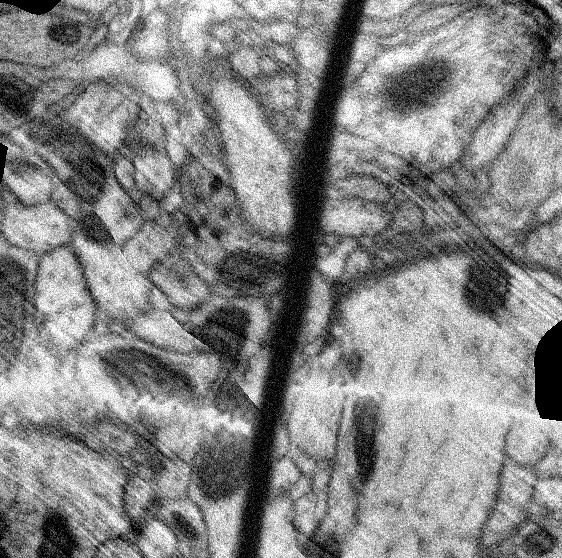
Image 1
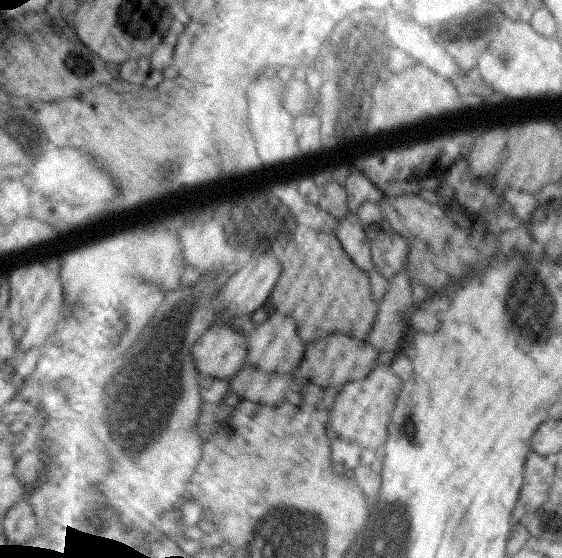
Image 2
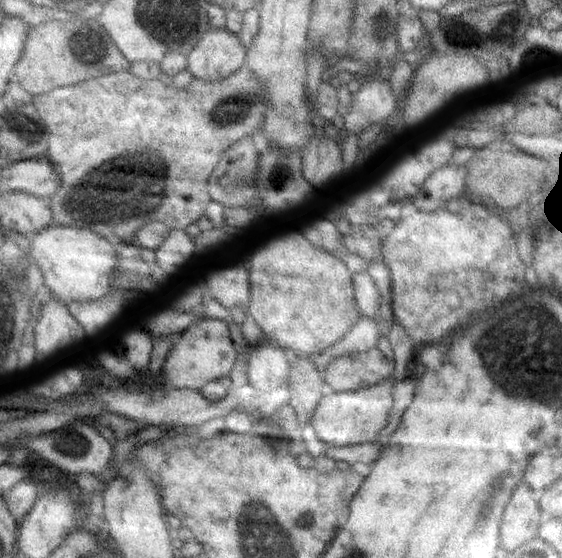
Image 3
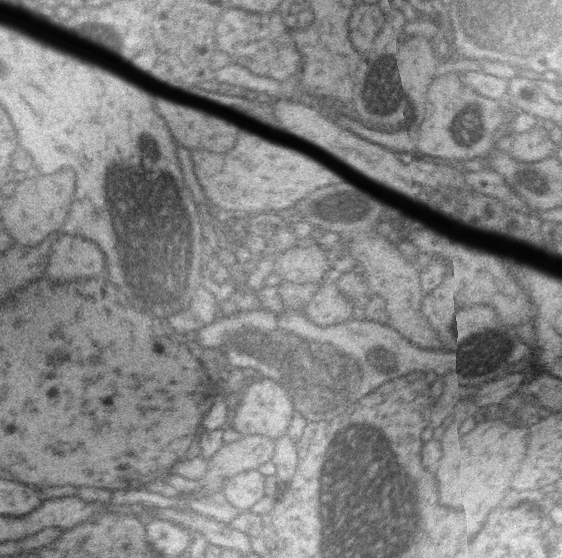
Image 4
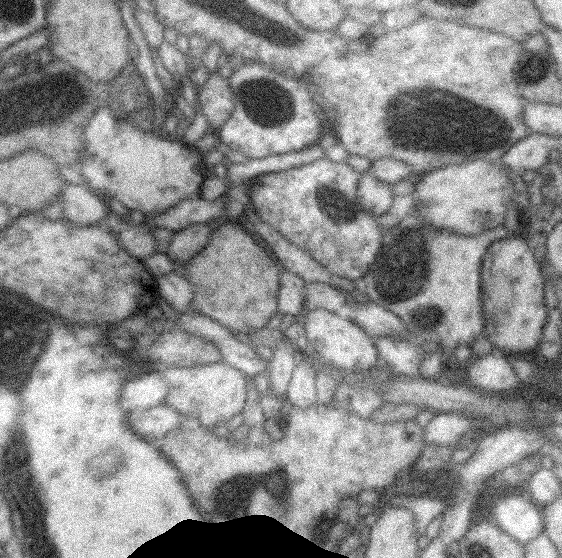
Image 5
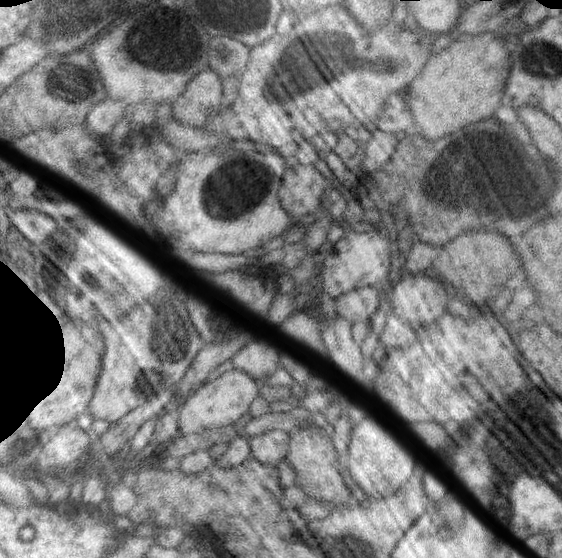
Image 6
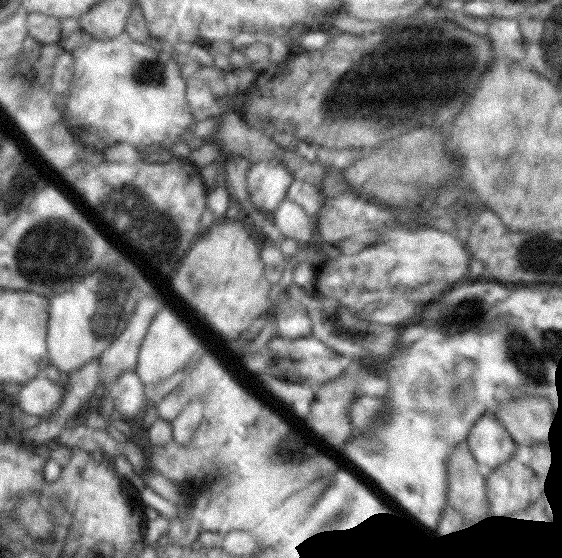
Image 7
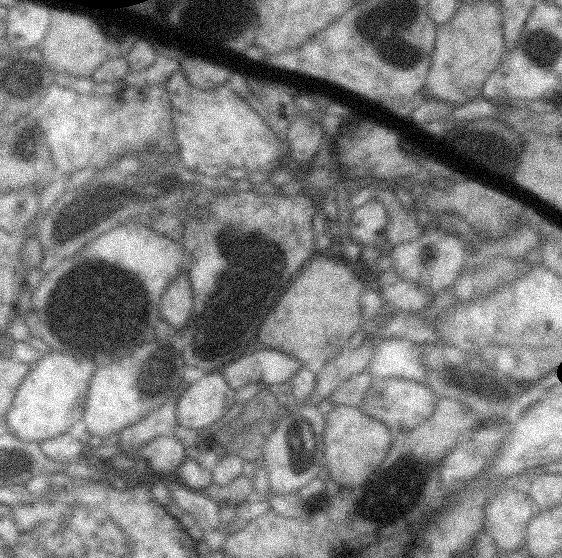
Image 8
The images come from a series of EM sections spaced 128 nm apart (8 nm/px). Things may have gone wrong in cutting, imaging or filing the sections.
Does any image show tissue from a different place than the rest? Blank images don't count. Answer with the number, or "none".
4

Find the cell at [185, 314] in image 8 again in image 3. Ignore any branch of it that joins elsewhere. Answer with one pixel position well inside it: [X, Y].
[177, 250]

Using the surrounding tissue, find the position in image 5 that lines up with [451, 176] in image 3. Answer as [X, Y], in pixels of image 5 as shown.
[60, 179]

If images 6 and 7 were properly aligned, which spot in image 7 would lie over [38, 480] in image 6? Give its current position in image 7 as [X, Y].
[33, 427]

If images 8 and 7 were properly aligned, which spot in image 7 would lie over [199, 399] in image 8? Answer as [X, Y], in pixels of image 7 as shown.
[157, 337]

